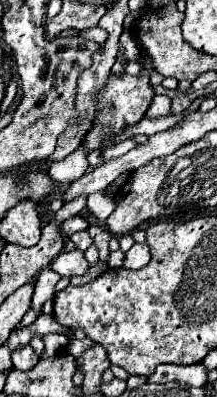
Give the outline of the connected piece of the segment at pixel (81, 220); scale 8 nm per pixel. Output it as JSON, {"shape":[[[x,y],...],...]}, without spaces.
{"shape":[[[75,215],[75,217],[67,219],[67,221],[63,221],[63,225],[61,225],[61,231],[63,231],[65,235],[71,235],[71,233],[83,231],[83,229],[87,229],[87,227],[89,227],[87,219],[85,219],[85,217],[81,217],[81,215]]]}

